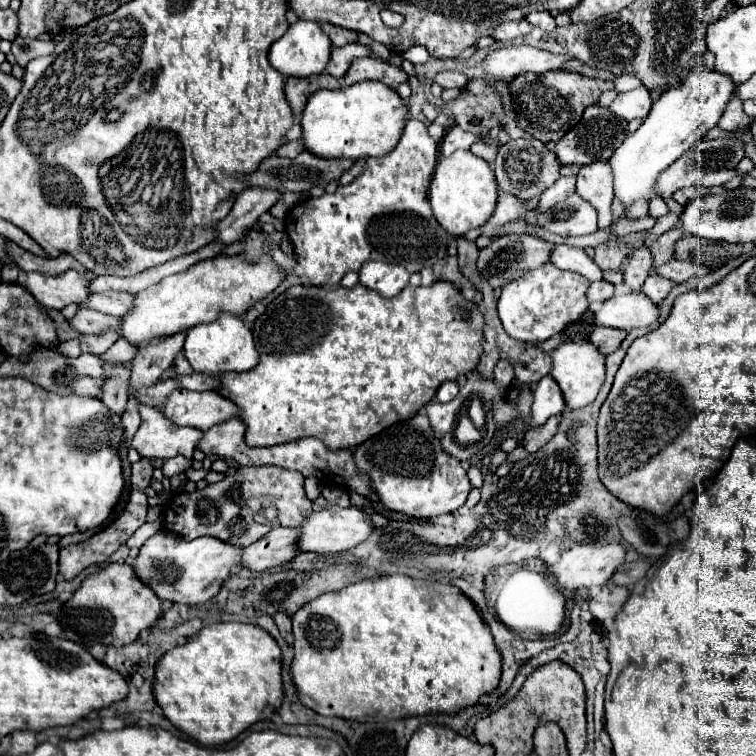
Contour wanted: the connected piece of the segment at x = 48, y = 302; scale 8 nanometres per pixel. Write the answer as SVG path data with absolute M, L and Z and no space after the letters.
M68 271L62 275L46 275L46 273L28 273L22 283L34 299L46 309L64 309L66 305L84 305L90 297L90 279L80 277L76 271Z

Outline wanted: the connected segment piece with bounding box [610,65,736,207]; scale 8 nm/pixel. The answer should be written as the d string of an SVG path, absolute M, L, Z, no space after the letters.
M696 65L678 89L662 93L662 97L652 105L646 121L630 133L622 147L610 157L610 167L614 171L614 195L620 199L622 207L628 207L634 199L651 200L656 197L654 183L660 171L716 127L726 105L734 97L734 91L734 81L724 77L724 73Z

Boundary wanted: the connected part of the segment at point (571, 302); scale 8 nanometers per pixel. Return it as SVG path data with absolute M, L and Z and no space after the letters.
M546 263L524 277L510 281L502 287L502 295L498 299L498 315L506 333L512 339L526 343L542 343L554 335L558 335L568 323L578 321L588 309L588 291L590 281L574 271L562 271L552 263Z

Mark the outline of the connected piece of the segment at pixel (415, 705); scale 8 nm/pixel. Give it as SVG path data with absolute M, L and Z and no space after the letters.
M390 575L390 577L374 577L364 579L354 585L348 585L340 591L330 591L314 601L306 603L294 617L294 661L292 661L292 677L298 689L300 701L314 709L316 713L324 717L342 717L350 721L388 721L388 719L406 719L406 717L418 717L418 715L430 715L430 713L458 713L466 707L472 707L480 701L484 693L490 693L500 683L500 651L496 649L494 637L484 625L484 619L480 617L474 603L460 593L454 585L444 583L432 583L424 579L412 579L406 575Z

